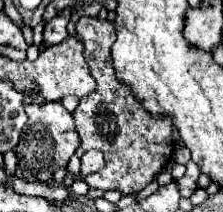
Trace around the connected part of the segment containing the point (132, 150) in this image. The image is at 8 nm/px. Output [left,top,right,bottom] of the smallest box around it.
[68,16,174,194]

